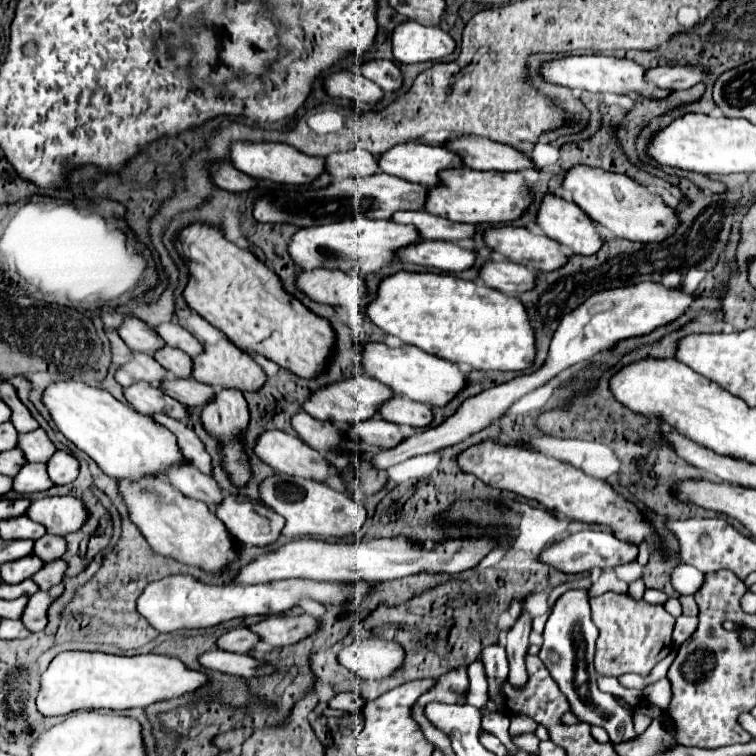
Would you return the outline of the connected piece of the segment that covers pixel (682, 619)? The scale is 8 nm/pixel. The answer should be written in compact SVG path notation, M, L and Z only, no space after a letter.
M679 616L675 620L675 626L673 626L673 644L683 644L691 632L695 632L697 628L697 618L691 618L691 616Z

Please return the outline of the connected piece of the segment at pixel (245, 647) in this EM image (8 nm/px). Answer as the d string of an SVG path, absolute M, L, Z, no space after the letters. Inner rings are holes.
M233 628L233 630L225 632L223 636L219 636L215 644L217 644L217 648L227 650L227 652L247 654L257 642L259 642L259 638L249 628Z

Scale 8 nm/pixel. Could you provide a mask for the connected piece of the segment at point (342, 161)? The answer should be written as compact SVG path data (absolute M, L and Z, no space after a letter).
M347 150L347 152L333 152L325 156L325 170L337 176L367 176L381 172L377 166L377 158L367 150Z

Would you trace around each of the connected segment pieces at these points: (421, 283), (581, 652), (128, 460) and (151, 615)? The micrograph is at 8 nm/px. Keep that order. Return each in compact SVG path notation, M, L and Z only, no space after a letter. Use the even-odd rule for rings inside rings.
M399 270L393 276L385 276L379 282L375 298L367 304L365 314L375 326L401 338L405 344L413 344L455 364L467 364L475 370L525 370L535 358L535 336L527 324L523 304L515 296L505 296L499 290L451 274Z
M567 590L563 596L559 596L559 600L551 608L551 614L543 630L543 646L541 646L539 658L551 672L553 680L559 684L561 692L567 696L571 704L571 712L577 714L579 720L587 724L603 726L609 732L611 740L617 744L623 740L631 740L637 734L633 730L631 712L619 706L613 696L603 694L597 688L597 672L593 668L597 626L591 620L589 598L591 598L589 590ZM553 656L557 656L555 662L553 662Z
M61 380L43 390L41 402L49 410L57 430L79 450L91 456L99 468L117 482L123 478L159 474L173 462L183 460L175 444L175 436L171 436L167 428L119 402L107 390L77 380Z
M175 574L149 582L137 598L137 612L159 632L173 632L183 628L207 628L219 622L241 616L271 616L281 614L297 604L297 598L311 598L321 604L363 598L369 590L367 582L357 584L331 584L331 582L305 582L305 580L275 580L265 584L205 584L189 574Z

